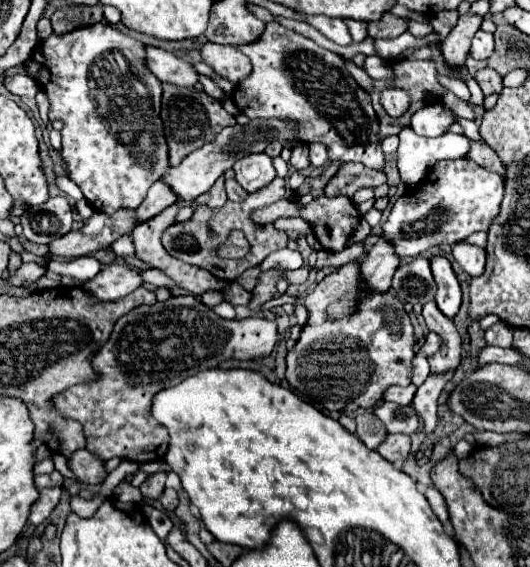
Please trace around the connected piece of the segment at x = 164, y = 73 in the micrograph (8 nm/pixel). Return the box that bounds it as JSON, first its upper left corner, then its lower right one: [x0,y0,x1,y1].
[147,47,199,87]

